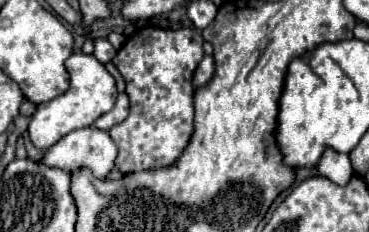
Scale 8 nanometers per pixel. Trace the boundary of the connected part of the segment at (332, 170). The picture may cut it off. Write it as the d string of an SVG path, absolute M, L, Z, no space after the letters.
M325 148L325 152L321 154L321 158L317 162L317 170L321 176L327 176L331 182L335 182L339 186L347 184L347 180L351 180L351 176L353 176L349 156L339 154L331 148Z

